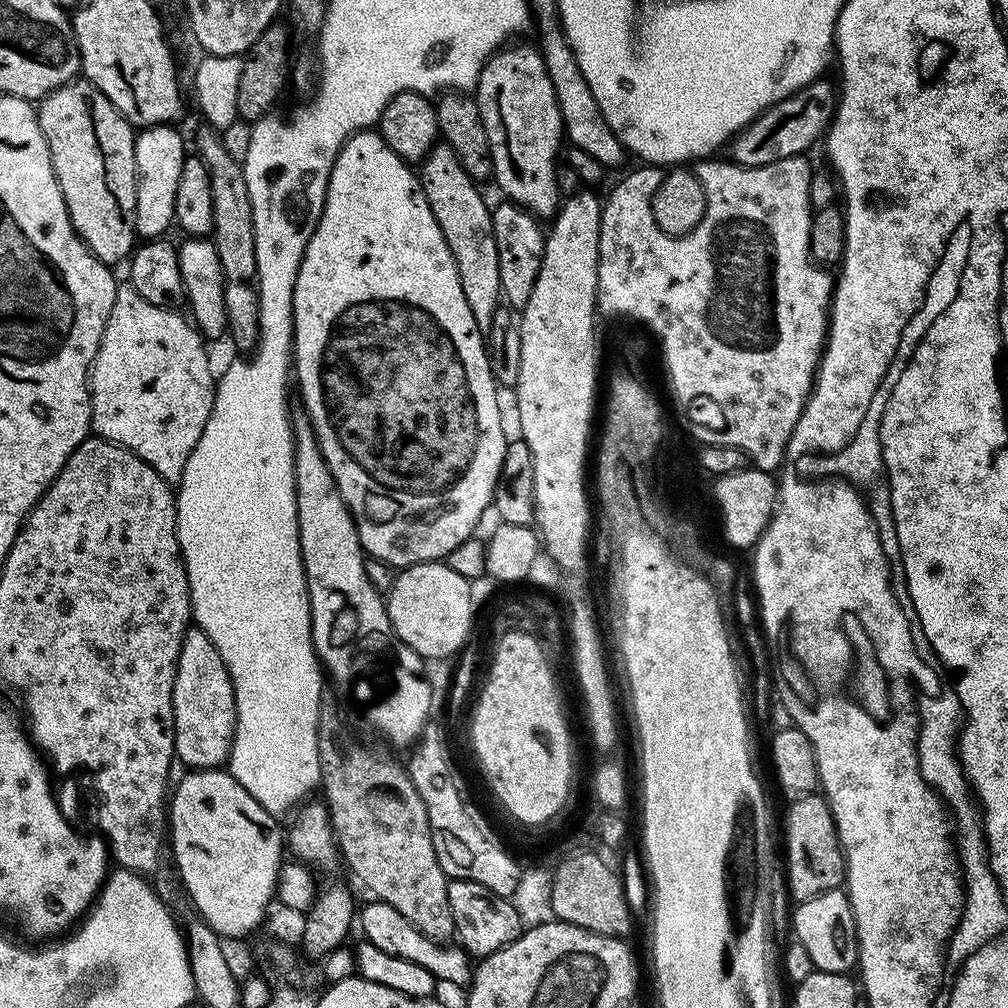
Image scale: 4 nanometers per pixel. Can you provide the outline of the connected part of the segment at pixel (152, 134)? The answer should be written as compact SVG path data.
M155 124L152 128L145 128L136 136L134 154L136 155L136 213L134 226L137 237L144 240L154 240L165 235L168 227L173 227L176 211L174 198L178 195L178 178L182 175L182 162L186 155L184 140L176 133L175 127L167 124Z

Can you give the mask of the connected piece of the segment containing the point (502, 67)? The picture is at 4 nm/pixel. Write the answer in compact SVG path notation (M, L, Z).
M513 43L511 46L505 46L500 49L499 52L495 52L492 56L487 57L483 62L484 69L481 70L480 74L475 77L476 86L474 89L474 95L476 98L476 105L478 110L482 114L482 122L486 126L486 138L490 142L490 154L492 155L492 176L496 184L505 192L507 199L513 204L520 205L528 212L532 213L533 216L537 218L547 218L555 217L561 203L562 197L560 191L558 190L558 178L556 173L558 171L558 163L556 164L556 159L561 159L562 148L560 152L560 143L563 145L565 143L566 137L564 135L564 123L562 122L562 114L558 110L558 102L554 98L554 86L550 82L550 74L546 70L544 65L544 57L540 55L539 47L533 46L532 48L528 44L516 44Z

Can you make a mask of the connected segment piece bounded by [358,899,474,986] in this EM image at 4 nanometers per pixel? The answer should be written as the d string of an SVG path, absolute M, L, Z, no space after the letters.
M373 899L371 903L365 908L363 905L358 912L358 928L364 931L363 939L367 943L378 946L378 950L383 950L385 954L394 954L394 958L406 958L410 962L418 962L418 966L430 970L430 974L436 977L437 981L444 983L445 980L448 984L461 984L461 986L471 984L474 964L463 948L452 942L443 944L439 940L426 938L414 925L406 922L406 918L402 918L402 914L394 910L394 906L386 902Z

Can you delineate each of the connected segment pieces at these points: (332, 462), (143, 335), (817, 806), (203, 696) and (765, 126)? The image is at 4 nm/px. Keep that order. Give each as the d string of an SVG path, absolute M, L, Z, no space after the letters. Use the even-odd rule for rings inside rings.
M365 130L356 132L342 146L338 158L334 162L334 170L328 179L328 189L326 190L326 202L322 210L322 218L306 246L306 254L302 258L302 266L298 270L298 278L294 282L294 302L292 303L292 317L294 318L294 330L292 331L292 350L294 353L294 384L300 387L300 396L304 399L303 411L312 423L312 429L316 435L318 446L326 458L326 466L330 466L330 474L350 510L350 514L356 523L358 538L365 553L373 560L381 560L392 565L393 569L403 570L412 564L426 564L429 562L440 562L451 554L454 546L462 546L477 531L476 523L480 520L480 515L484 511L492 508L492 495L496 492L496 483L502 470L504 455L508 449L509 437L504 436L504 420L500 417L500 400L496 397L498 385L492 378L492 371L488 365L488 350L485 337L482 335L480 327L474 322L474 314L470 314L470 306L466 303L466 294L462 294L462 286L458 282L458 266L450 254L450 246L446 246L446 238L442 230L438 230L438 222L430 210L430 206L424 197L424 191L420 189L420 182L415 171L410 169L409 161L404 160L380 136L379 131Z
M124 282L117 287L114 306L106 322L106 330L100 339L96 361L90 373L92 394L91 431L99 439L108 440L128 448L138 458L142 458L163 480L179 485L180 475L186 470L186 462L202 438L206 418L210 418L212 403L216 397L214 372L208 365L205 341L187 319L180 317L179 311L153 306L146 302L142 294Z
M820 794L798 796L791 801L784 820L784 844L788 847L788 888L793 901L809 900L841 887L846 880L844 851L836 833L832 809Z
M189 627L180 647L180 657L174 678L172 695L174 730L176 731L175 759L192 770L220 768L232 755L232 736L236 732L236 695L226 662L210 642L205 632Z
M827 78L810 81L805 88L799 88L794 95L767 108L741 132L737 132L730 141L731 159L743 168L757 168L782 158L805 155L809 151L807 148L825 139L836 112L837 99L838 92L833 81L832 84Z

